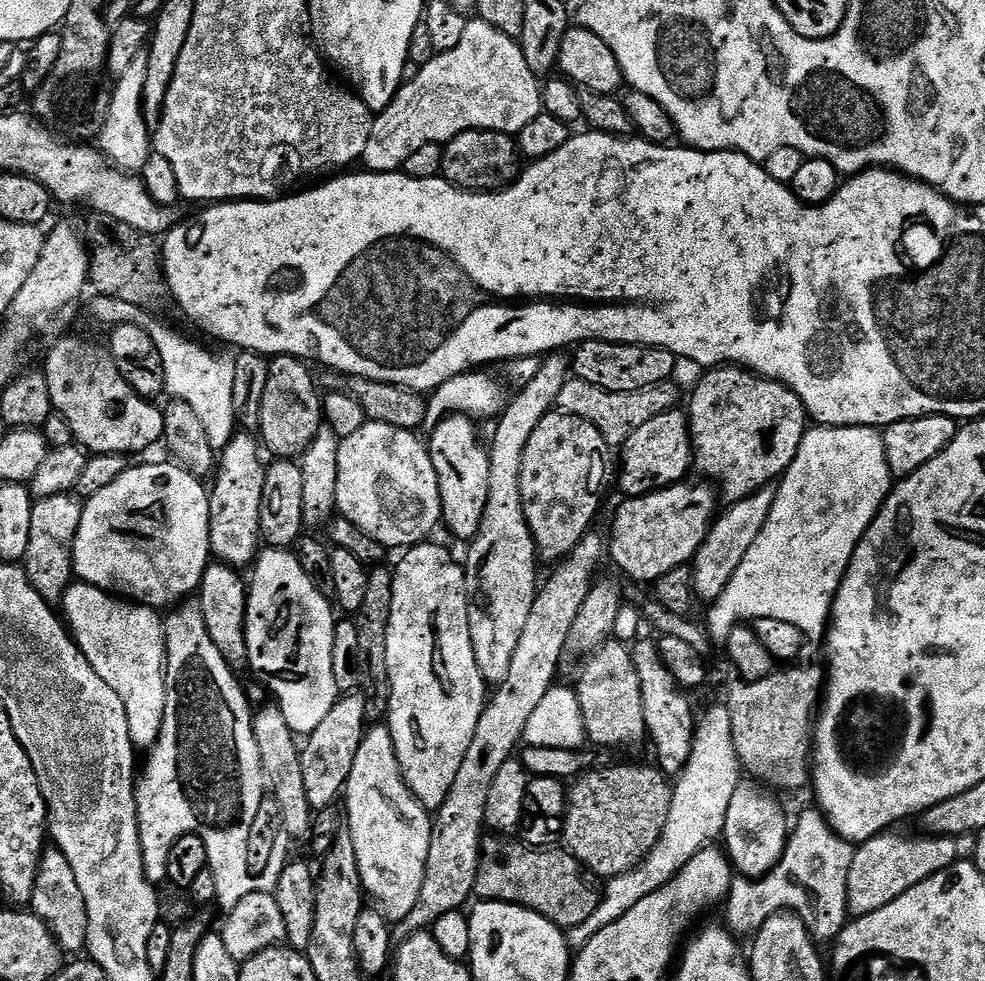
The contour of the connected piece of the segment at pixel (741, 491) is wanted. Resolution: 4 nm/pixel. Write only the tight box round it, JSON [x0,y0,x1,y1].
[686,366,806,504]

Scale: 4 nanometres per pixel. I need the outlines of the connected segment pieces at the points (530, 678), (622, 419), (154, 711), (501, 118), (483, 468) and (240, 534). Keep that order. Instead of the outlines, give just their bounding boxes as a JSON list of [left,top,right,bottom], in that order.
[[404,530,606,933],[556,378,680,446],[62,583,170,750],[362,18,542,174],[428,415,490,542],[208,431,266,570]]

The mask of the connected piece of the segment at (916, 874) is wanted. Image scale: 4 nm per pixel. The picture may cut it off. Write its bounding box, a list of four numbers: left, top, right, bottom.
[846,834,957,917]

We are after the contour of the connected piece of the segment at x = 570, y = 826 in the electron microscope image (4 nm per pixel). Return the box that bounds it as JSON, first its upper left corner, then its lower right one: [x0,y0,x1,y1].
[562,764,673,875]

